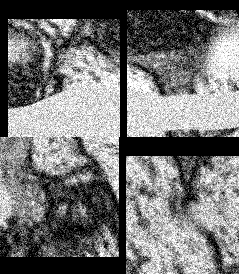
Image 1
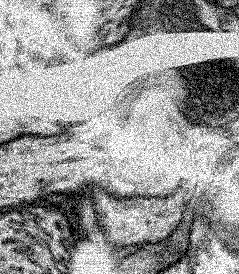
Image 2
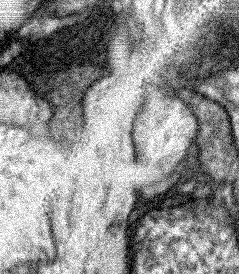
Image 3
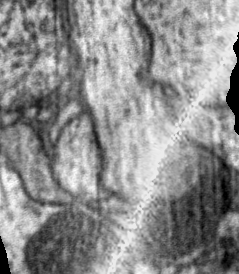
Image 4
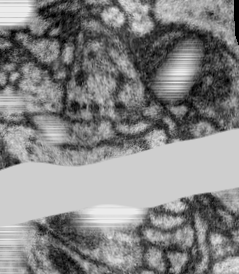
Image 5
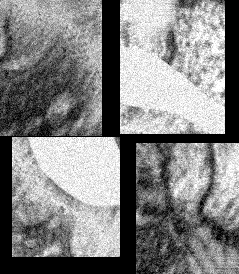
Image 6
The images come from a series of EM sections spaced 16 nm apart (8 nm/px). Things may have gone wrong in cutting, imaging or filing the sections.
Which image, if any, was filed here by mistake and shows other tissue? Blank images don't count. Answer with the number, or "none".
5

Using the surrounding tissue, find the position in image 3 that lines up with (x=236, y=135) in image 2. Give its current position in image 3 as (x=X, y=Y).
(x=143, y=31)

